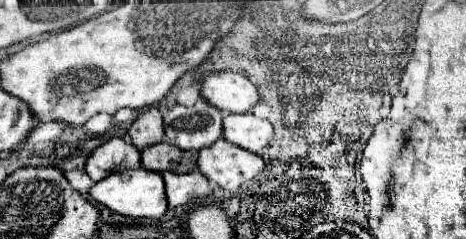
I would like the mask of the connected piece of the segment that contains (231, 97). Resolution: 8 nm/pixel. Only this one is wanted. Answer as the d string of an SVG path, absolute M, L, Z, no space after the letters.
M210 72L200 80L200 94L214 108L228 114L250 112L258 102L258 88L240 72Z

